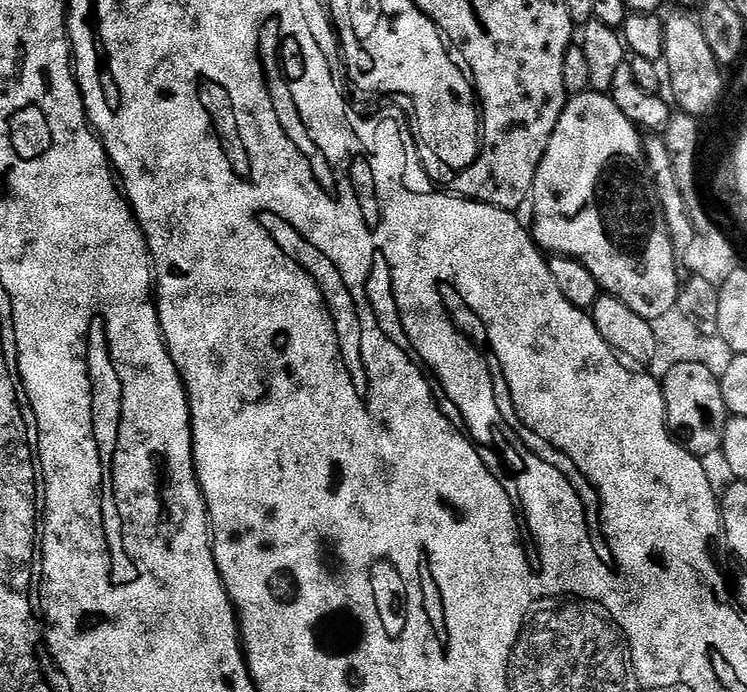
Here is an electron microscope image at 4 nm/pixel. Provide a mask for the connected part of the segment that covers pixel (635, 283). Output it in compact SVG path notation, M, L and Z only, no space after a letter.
M587 91L577 96L571 97L562 110L562 118L558 118L558 126L554 126L554 134L550 134L550 146L546 146L546 154L538 166L538 174L534 178L532 195L530 197L530 209L536 215L536 228L534 227L534 239L545 253L558 256L568 256L572 260L582 262L590 274L600 283L601 289L609 296L617 296L634 314L642 314L642 318L654 320L666 314L667 311L677 307L680 290L682 287L682 276L676 273L678 268L678 257L674 246L670 242L670 230L666 230L666 218L660 205L659 198L656 197L656 187L652 185L652 178L648 175L648 163L644 157L644 142L641 129L618 110L618 106L613 102L611 95L603 92Z

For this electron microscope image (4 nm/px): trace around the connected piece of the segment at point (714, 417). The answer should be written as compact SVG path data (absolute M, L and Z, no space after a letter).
M681 362L670 369L662 379L666 414L669 429L682 441L689 452L701 458L717 455L726 434L726 422L730 415L726 402L722 398L720 378L705 366L695 362Z

